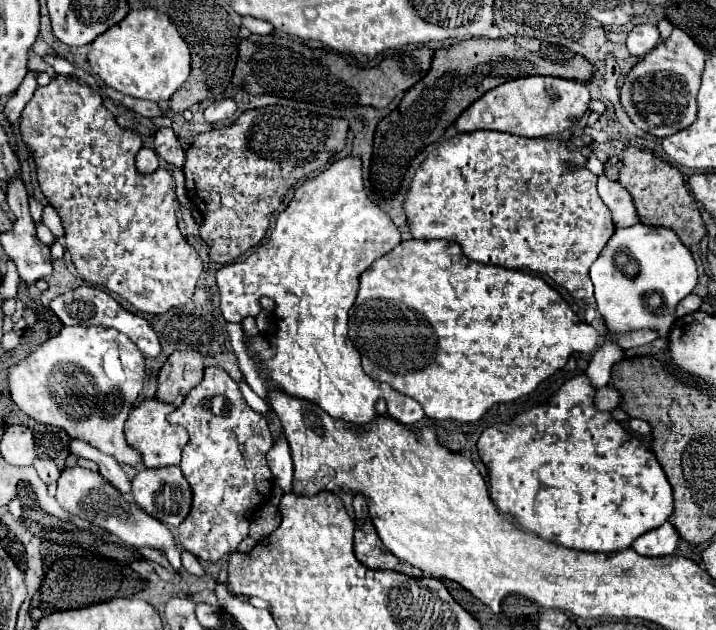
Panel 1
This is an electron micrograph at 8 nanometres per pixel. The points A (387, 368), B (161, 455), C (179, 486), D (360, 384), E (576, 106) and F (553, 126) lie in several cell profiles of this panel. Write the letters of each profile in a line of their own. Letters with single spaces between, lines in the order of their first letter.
A
B
C
D
E F

